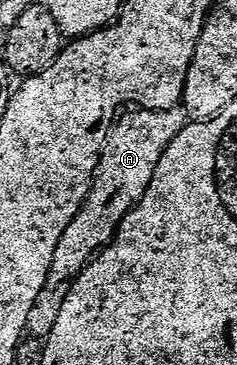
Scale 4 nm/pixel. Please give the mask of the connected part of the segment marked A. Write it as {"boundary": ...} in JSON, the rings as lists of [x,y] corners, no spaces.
{"boundary":[[[137,111],[134,114],[134,117],[129,117],[126,121],[118,120],[115,128],[108,134],[105,148],[101,150],[101,163],[93,182],[93,190],[89,193],[79,221],[81,230],[68,234],[69,253],[62,252],[53,262],[47,275],[47,283],[35,307],[31,307],[31,315],[27,319],[27,333],[30,338],[33,336],[45,339],[54,332],[61,315],[61,304],[65,301],[67,286],[89,264],[98,246],[110,240],[121,220],[143,199],[157,170],[157,164],[163,159],[175,136],[174,130],[165,129],[166,114],[152,111]]]}

